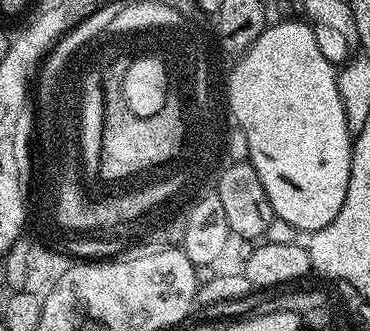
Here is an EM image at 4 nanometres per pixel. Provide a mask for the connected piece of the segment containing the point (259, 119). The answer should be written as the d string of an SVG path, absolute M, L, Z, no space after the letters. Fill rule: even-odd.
M287 18L267 26L254 45L239 55L234 79L228 83L228 107L233 123L242 130L249 162L260 174L260 182L264 182L264 194L268 194L275 217L288 222L299 233L313 234L328 226L340 214L340 206L344 206L352 162L352 135L337 89L336 65L321 54L310 25L298 20Z

